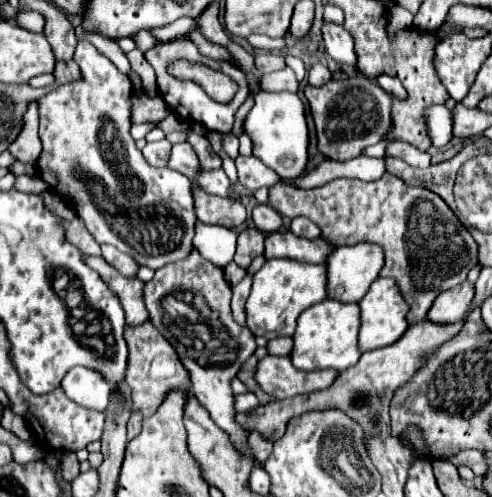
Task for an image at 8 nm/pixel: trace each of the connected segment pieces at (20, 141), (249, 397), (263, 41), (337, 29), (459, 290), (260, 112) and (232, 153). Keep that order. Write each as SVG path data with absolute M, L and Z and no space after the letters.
M31 102L25 116L23 116L23 130L17 136L17 140L9 146L9 152L17 156L21 162L37 162L41 154L41 142L39 142L39 116L37 116L37 102Z
M247 392L247 394L241 394L241 396L235 396L235 410L239 414L251 412L251 410L255 410L255 406L259 406L259 400L257 400L255 394Z
M249 36L247 38L251 46L255 48L261 48L261 50L283 50L285 48L285 40L279 38L279 40L271 40L267 36Z
M323 26L323 42L325 52L339 64L353 66L357 62L355 50L353 50L353 38L343 26Z
M463 282L451 290L445 290L435 298L427 318L437 324L449 324L461 320L473 300L473 294L475 286L471 282Z
M259 90L253 96L253 100L255 104L243 120L243 132L253 142L253 156L283 178L301 176L307 166L307 146L309 146L305 108L301 98L293 92Z
M227 132L225 136L223 136L223 150L225 150L225 154L229 156L229 158L237 158L237 150L239 150L239 138L235 136L235 134L231 134L231 132Z

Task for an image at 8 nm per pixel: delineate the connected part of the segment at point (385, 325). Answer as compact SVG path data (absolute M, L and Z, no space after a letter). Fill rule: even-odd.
M377 278L369 292L363 296L363 300L359 302L361 306L361 330L359 330L359 348L363 352L367 350L375 350L375 348L383 348L383 346L391 346L393 342L397 342L405 330L409 328L407 322L407 302L403 300L401 292L397 290L397 284L393 278Z

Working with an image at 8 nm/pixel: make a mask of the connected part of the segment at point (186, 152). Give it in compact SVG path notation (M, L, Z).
M189 142L173 144L171 156L169 156L169 168L171 170L179 170L187 178L195 178L195 174L201 170L201 166L199 166L197 154L193 152Z

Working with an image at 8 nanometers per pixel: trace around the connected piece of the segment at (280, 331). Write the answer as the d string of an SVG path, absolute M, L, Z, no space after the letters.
M269 258L263 264L263 268L253 276L251 294L245 304L247 328L255 336L265 336L267 340L291 336L295 332L299 314L325 298L327 298L325 264L309 264L291 258Z

